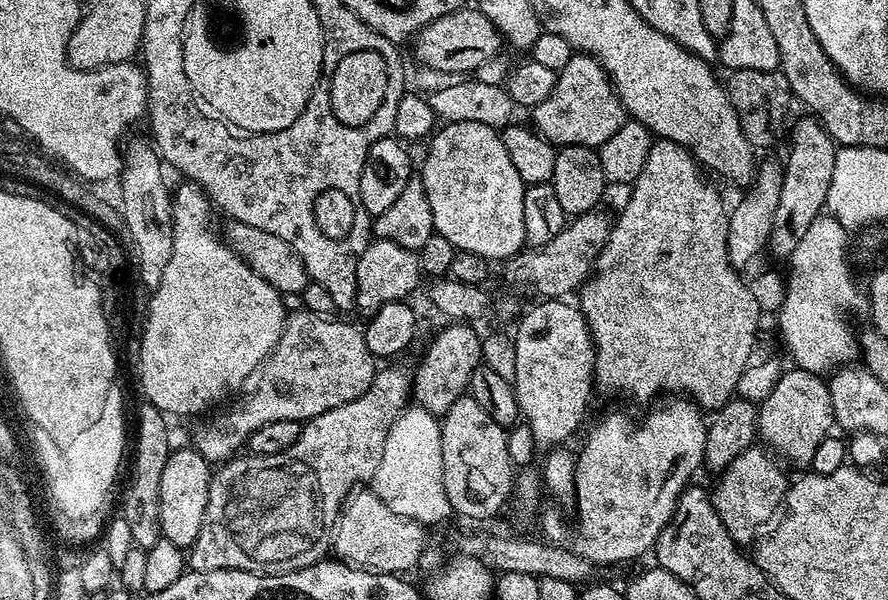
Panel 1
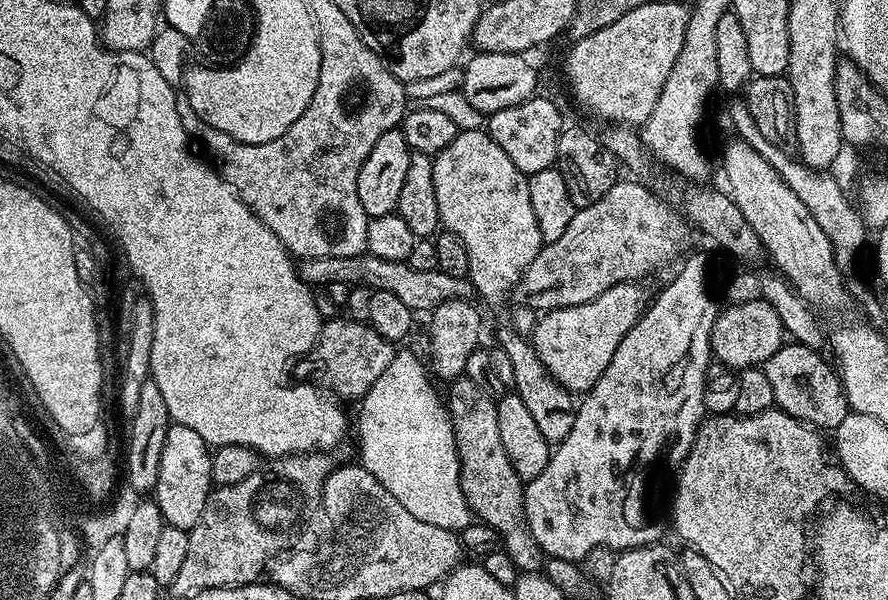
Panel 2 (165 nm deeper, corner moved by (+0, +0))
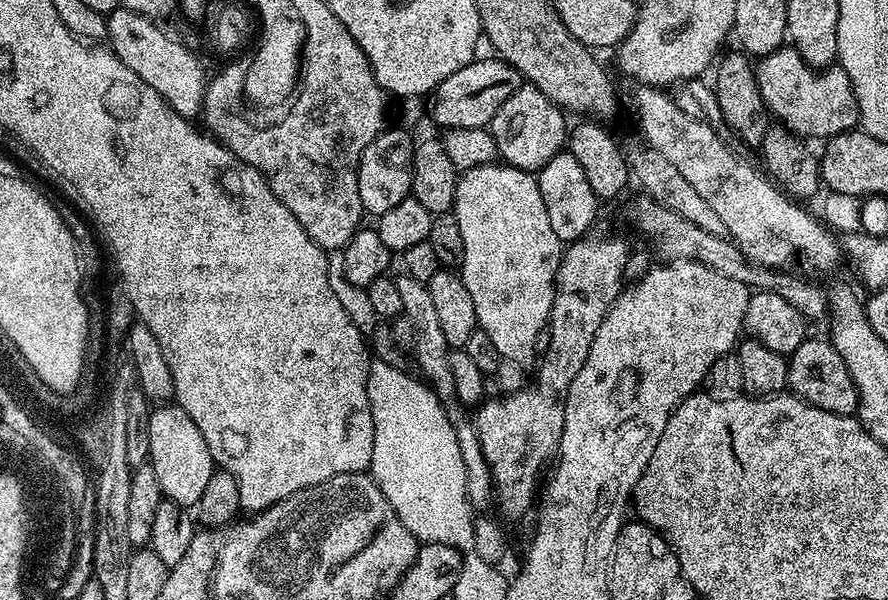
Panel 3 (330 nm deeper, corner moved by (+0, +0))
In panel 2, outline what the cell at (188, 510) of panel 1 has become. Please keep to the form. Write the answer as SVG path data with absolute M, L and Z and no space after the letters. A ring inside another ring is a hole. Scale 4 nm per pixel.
M169 423L166 442L162 446L162 462L158 466L158 482L154 489L154 499L162 510L165 524L191 530L198 518L202 518L202 510L206 510L206 502L214 491L211 461L210 445L198 438L196 431L190 430L190 426Z

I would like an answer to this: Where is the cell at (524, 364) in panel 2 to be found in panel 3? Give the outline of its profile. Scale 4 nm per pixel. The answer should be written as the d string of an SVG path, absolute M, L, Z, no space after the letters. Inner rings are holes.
M493 162L474 166L459 173L452 211L458 218L458 230L462 230L464 247L458 274L463 278L466 290L470 290L479 331L487 334L494 346L498 346L501 360L528 366L532 359L532 363L537 359L536 339L540 332L545 331L552 312L556 275L562 259L562 241L550 227L539 179L533 173L515 168L513 164Z

